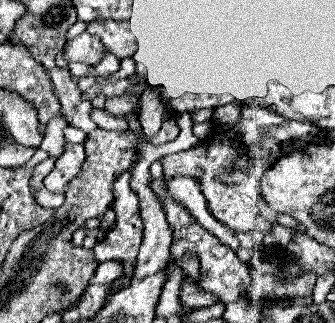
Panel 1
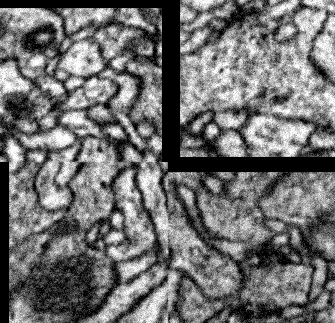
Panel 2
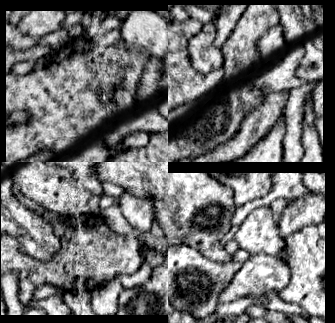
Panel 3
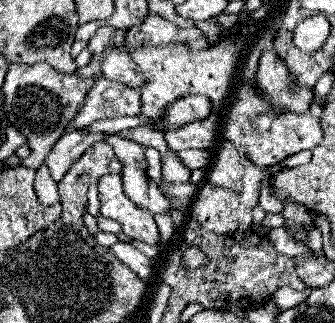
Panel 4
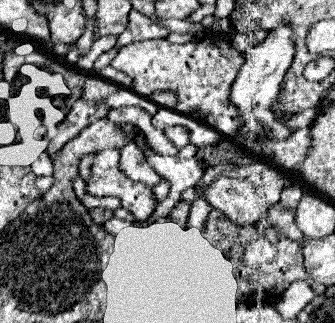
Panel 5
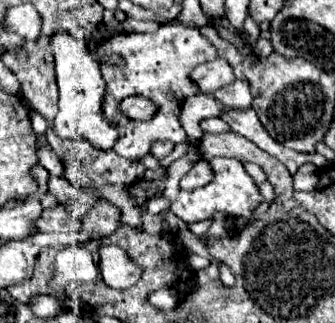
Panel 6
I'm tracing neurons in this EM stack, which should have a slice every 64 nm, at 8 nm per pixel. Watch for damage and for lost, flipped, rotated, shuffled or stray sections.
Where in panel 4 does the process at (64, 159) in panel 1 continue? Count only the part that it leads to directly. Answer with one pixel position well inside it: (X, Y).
(76, 143)

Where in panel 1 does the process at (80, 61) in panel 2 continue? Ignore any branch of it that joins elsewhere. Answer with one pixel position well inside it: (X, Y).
(86, 48)

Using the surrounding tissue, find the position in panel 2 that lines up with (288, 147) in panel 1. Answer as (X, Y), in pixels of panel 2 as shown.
(303, 145)

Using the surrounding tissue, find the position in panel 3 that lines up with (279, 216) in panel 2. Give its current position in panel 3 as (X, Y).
(103, 178)

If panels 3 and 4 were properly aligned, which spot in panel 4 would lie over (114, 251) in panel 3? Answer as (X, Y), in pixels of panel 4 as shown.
(277, 271)

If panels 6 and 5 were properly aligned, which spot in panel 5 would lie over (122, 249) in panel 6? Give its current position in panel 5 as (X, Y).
(214, 230)

